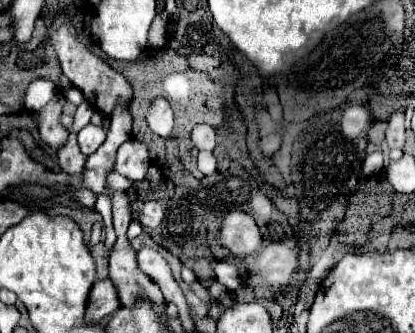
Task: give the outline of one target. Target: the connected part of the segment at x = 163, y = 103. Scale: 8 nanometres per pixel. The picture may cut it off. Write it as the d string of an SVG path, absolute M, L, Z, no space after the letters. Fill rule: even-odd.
M162 97L154 99L150 109L148 109L148 123L150 123L150 129L160 135L160 137L170 137L172 133L172 127L174 127L174 115L172 115L172 109L170 109L170 103Z

